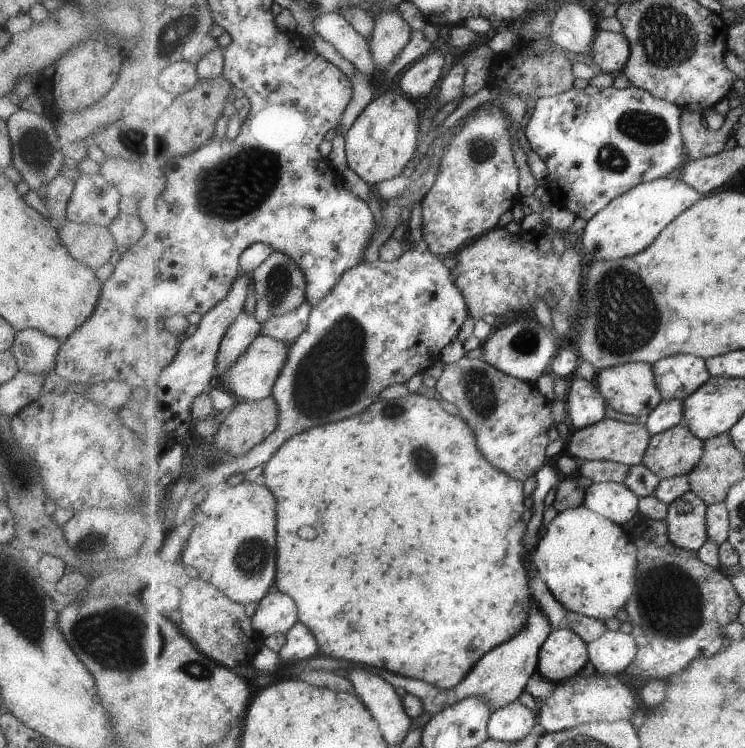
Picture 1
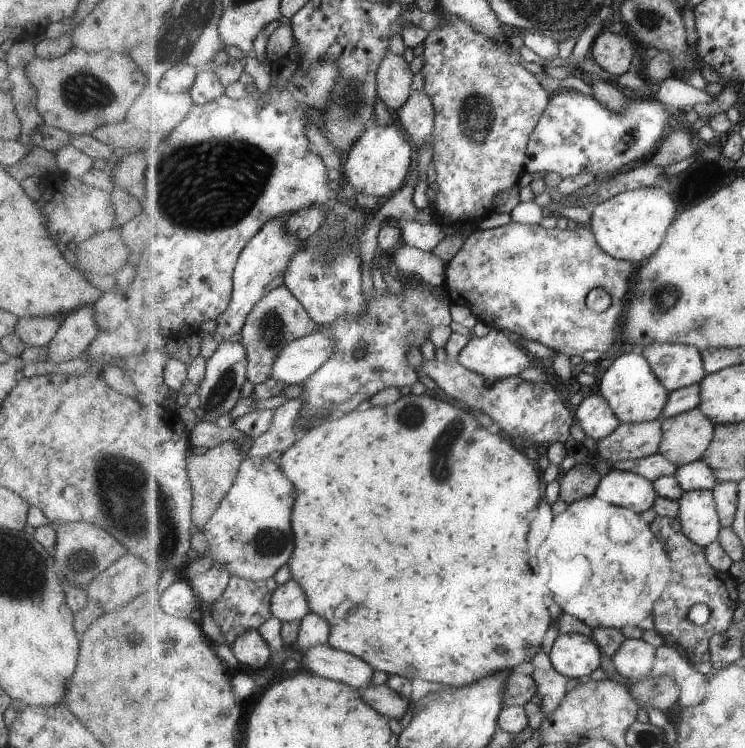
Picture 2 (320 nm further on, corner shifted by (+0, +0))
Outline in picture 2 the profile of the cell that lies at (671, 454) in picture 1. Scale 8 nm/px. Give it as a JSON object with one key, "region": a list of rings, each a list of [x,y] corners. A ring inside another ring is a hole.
{"region":[[[701,407],[663,421],[664,435],[659,453],[679,467],[701,459],[713,442],[716,424]]]}

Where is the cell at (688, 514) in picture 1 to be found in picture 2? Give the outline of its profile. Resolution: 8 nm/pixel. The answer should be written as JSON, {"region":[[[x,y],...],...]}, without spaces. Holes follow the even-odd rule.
{"region":[[[712,490],[685,491],[679,504],[684,532],[695,544],[706,548],[718,540],[723,526]]]}

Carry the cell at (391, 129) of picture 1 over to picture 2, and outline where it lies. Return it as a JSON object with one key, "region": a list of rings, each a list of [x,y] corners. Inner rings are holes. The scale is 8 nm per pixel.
{"region":[[[394,122],[387,126],[369,125],[358,142],[348,152],[344,163],[345,181],[355,192],[377,196],[380,201],[393,196],[408,181],[409,166],[413,162],[413,146]]]}

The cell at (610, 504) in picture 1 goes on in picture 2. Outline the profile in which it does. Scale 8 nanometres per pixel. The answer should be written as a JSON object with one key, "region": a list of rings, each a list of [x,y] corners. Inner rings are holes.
{"region":[[[611,469],[599,482],[596,495],[609,504],[629,507],[636,513],[654,508],[659,498],[654,481],[633,471]]]}

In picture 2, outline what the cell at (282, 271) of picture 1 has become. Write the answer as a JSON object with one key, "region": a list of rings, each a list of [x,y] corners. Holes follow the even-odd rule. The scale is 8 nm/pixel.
{"region":[[[285,284],[264,296],[251,310],[246,326],[241,332],[240,343],[248,352],[248,380],[254,385],[272,377],[275,361],[280,352],[294,340],[313,334],[322,326],[307,312],[303,303]]]}

